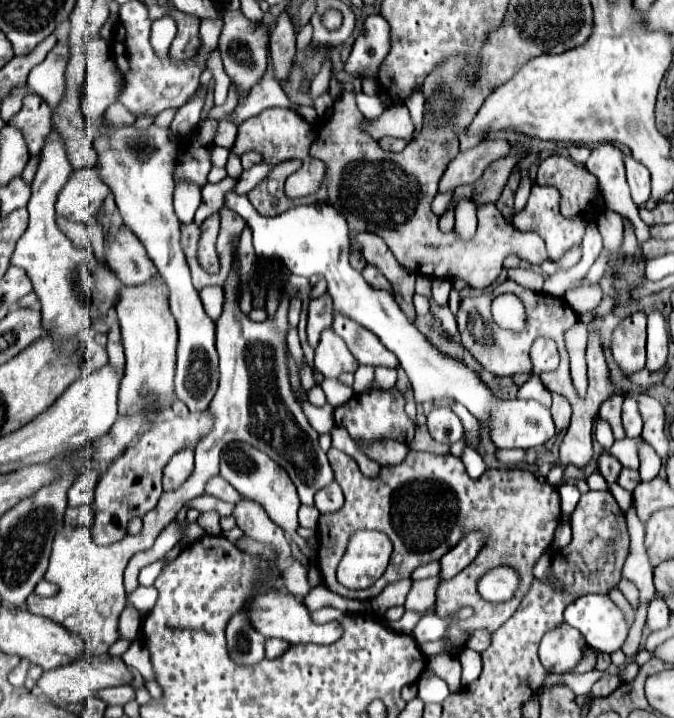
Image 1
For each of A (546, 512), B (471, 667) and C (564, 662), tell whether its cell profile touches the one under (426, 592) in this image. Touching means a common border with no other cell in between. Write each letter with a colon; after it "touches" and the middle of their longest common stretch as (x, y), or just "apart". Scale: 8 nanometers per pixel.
A: touches (435, 593)
B: apart
C: apart

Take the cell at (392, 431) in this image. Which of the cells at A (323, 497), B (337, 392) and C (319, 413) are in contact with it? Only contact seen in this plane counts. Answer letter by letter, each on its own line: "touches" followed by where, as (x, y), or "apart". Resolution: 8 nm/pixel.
A: apart
B: touches (345, 401)
C: touches (333, 416)

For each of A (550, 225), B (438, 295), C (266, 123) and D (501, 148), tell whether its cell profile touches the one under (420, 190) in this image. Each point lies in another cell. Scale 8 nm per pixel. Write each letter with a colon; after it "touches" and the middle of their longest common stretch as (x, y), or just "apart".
A: touches (537, 234)
B: touches (444, 277)
C: touches (287, 159)
D: touches (452, 160)

